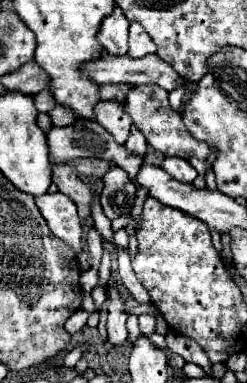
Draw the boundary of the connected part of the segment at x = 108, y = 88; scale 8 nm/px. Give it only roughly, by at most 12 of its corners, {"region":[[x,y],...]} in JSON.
{"region":[[100,85],[102,99],[126,99],[130,85]]}

